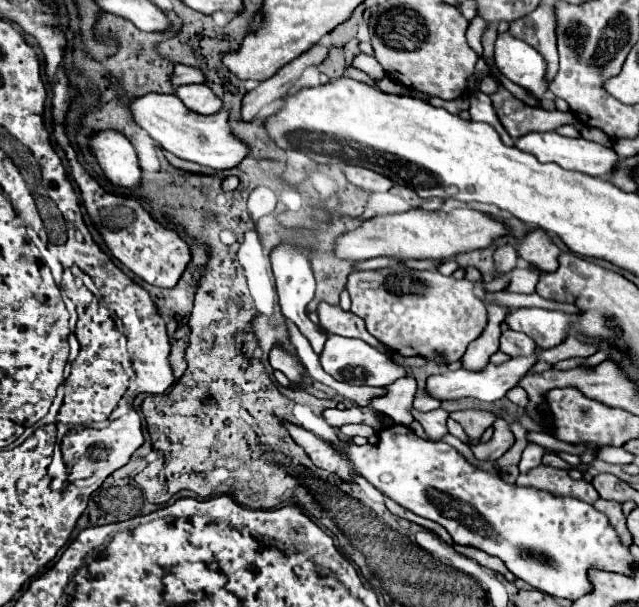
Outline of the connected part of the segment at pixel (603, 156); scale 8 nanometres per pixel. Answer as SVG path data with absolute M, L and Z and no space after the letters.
M531 132L527 136L521 136L515 142L515 146L519 150L535 154L539 162L555 162L565 170L577 170L577 172L583 172L583 174L589 174L589 176L607 176L619 164L619 156L613 148L601 146L597 142L589 142L585 138L565 138L565 136L559 136L557 132L541 132L541 134Z

